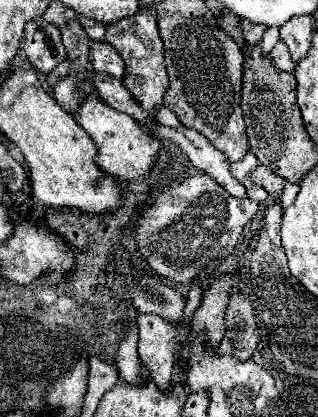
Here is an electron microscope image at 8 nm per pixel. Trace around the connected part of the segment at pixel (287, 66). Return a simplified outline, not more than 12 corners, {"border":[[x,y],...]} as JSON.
{"border":[[278,42],[268,56],[272,66],[294,72],[296,64],[288,58],[288,48]]}

